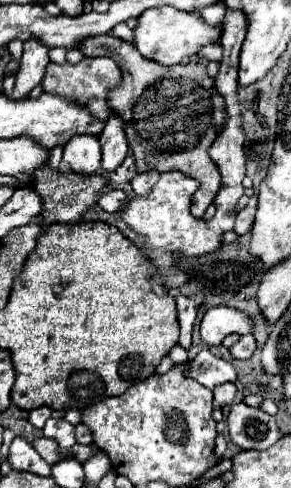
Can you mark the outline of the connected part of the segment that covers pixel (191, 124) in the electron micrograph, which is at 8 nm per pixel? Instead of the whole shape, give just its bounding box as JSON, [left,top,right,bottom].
[78,35,228,217]

